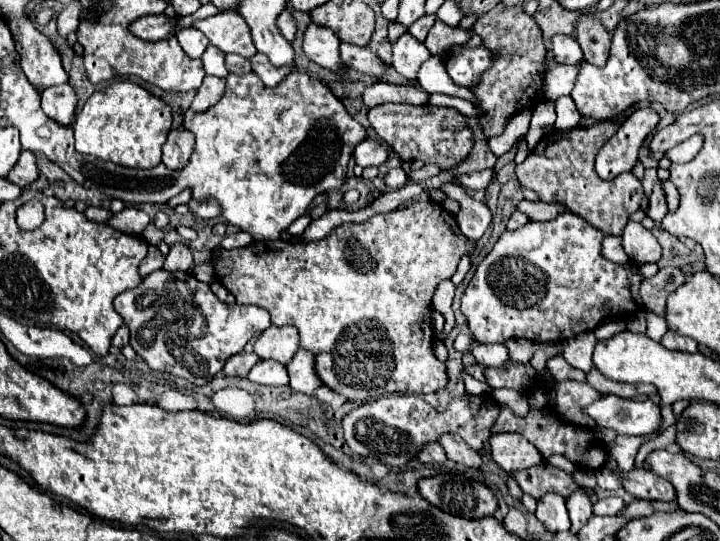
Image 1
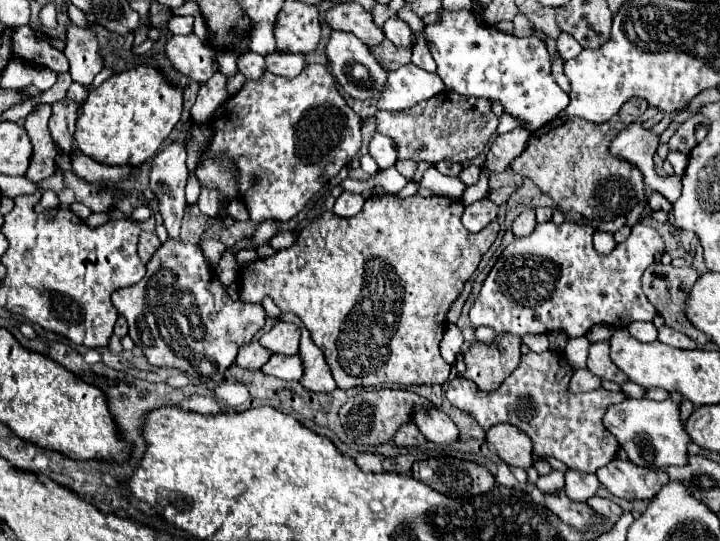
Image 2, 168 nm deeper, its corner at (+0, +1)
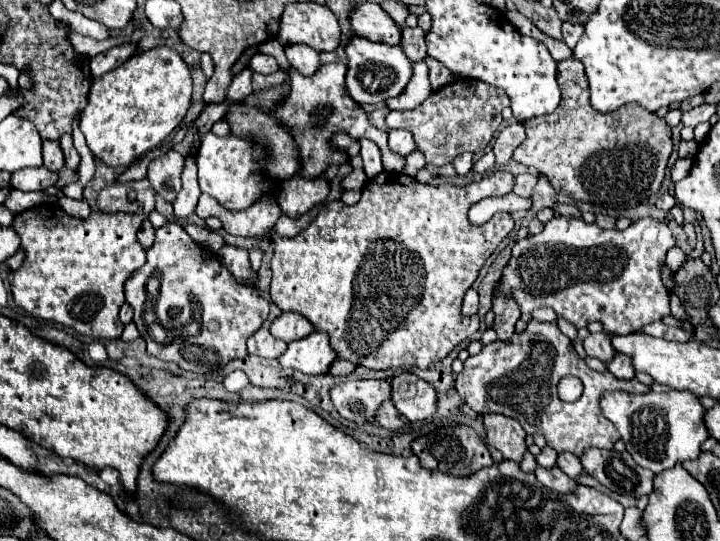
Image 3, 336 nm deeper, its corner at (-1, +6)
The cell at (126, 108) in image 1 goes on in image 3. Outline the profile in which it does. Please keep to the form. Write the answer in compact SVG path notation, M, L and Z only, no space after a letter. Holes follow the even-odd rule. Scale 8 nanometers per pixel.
M169 47L139 51L121 67L93 79L89 103L81 111L81 133L99 161L109 167L129 167L183 121L189 103L191 77L181 55Z

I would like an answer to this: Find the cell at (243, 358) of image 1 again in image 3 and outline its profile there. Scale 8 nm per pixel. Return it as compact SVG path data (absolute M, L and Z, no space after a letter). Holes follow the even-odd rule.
M265 327L255 331L247 341L249 355L257 355L257 357L265 357L265 359L277 359L283 353L283 349L287 349L287 343L275 339L269 333L269 329L265 329Z

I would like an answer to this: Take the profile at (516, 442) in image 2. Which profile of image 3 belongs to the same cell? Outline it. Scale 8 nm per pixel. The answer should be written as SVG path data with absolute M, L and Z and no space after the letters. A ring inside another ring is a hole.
M483 415L483 423L487 429L487 445L501 451L505 459L519 463L527 451L523 427L505 415Z

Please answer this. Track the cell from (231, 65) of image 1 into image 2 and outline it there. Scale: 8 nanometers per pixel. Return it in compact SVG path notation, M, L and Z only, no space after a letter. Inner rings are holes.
M244 52L238 56L238 70L248 78L248 80L256 80L264 74L266 70L266 62L264 62L264 56L260 54L254 54L254 52Z

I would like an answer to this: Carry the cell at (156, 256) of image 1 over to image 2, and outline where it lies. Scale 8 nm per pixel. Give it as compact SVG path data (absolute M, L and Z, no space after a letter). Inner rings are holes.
M144 230L144 232L140 234L138 254L140 254L140 258L142 258L144 264L152 258L152 254L158 250L158 246L160 246L160 240L158 240L158 236L156 236L154 232L146 232L146 230Z

